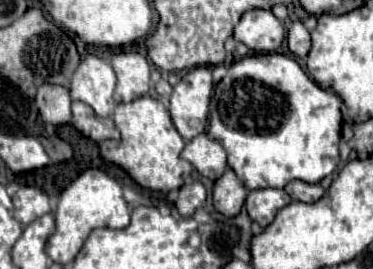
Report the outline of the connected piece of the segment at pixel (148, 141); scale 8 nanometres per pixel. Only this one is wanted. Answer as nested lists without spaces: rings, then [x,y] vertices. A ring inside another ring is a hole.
[[[145,95],[131,103],[119,103],[113,121],[121,133],[121,139],[117,143],[107,143],[107,153],[101,155],[105,161],[123,167],[133,181],[153,191],[169,193],[171,189],[179,189],[187,181],[191,173],[191,163],[179,157],[185,141],[173,127],[169,111],[161,101]]]

